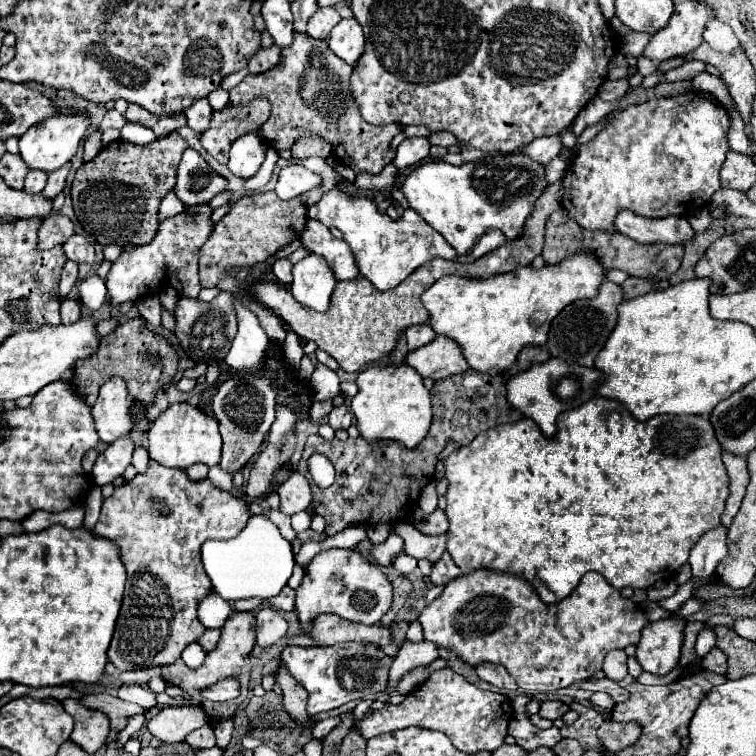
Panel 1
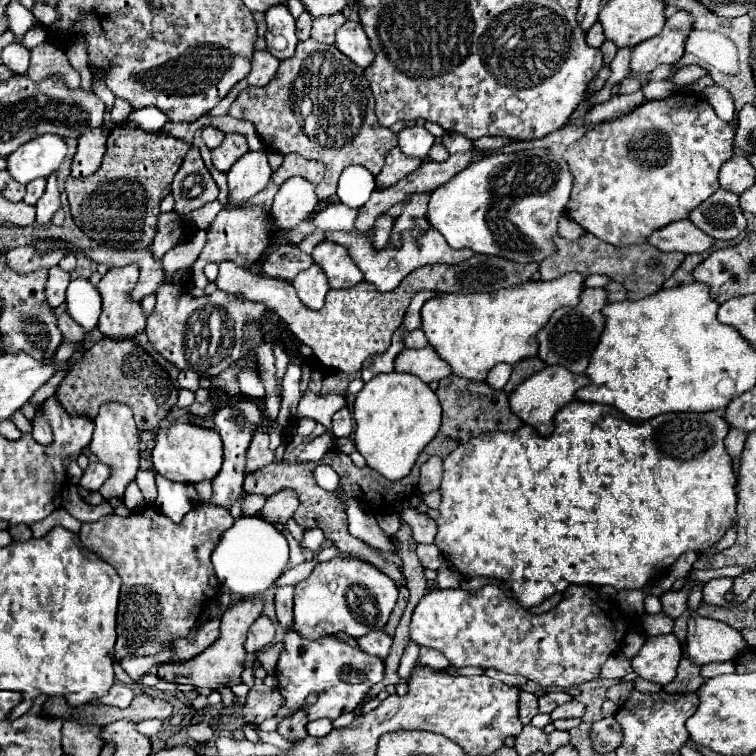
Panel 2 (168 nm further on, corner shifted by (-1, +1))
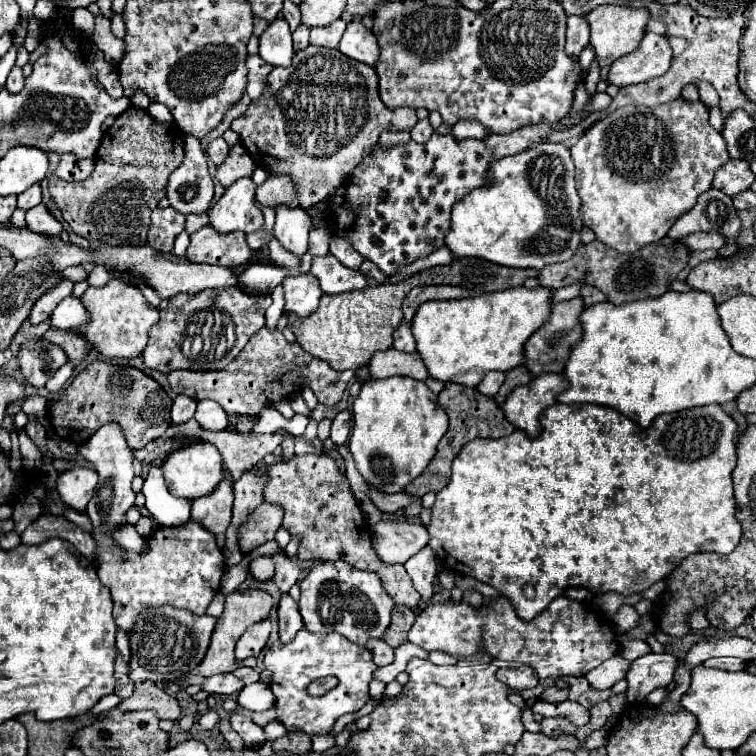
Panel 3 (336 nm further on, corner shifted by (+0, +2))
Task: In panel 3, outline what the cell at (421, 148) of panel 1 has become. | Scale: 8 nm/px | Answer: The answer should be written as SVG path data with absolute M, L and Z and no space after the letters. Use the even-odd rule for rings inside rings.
M423 119L423 121L417 121L417 125L411 129L411 139L417 141L417 143L425 143L433 133L433 127L429 125L429 119Z

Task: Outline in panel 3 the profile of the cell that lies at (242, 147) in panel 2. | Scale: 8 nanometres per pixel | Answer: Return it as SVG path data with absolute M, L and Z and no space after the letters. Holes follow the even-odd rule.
M239 143L231 149L229 159L221 167L217 167L217 179L223 187L229 187L241 177L251 177L255 167L257 167L257 163L251 159L251 155L247 155L245 147L241 147L241 143Z

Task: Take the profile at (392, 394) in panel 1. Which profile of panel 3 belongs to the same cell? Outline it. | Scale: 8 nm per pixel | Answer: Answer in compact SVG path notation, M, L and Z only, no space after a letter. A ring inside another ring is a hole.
M387 377L379 381L363 383L355 403L353 403L353 433L349 439L349 449L353 461L363 475L363 479L377 487L381 493L403 493L405 487L417 479L437 453L437 443L447 433L449 421L443 407L437 403L437 395L417 379L409 377Z

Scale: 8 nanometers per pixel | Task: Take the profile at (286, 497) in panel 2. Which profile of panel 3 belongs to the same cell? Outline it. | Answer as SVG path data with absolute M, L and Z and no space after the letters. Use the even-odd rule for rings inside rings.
M261 503L249 519L239 527L239 549L241 553L251 553L259 545L271 541L275 531L281 527L281 507L271 503Z

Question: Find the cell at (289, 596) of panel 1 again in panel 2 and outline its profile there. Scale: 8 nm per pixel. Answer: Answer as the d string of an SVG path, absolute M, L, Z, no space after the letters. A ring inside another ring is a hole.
M282 586L276 588L276 596L274 596L274 606L276 606L276 616L280 620L280 624L284 624L286 628L292 626L292 596L294 596L294 588L292 586Z

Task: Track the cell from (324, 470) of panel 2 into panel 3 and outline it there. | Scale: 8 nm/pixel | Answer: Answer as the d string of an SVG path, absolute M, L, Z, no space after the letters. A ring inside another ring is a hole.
M429 545L425 549L421 549L417 555L413 555L405 563L405 569L407 569L417 593L421 595L421 601L425 605L429 605L429 601L435 593L435 575L437 575L437 555L433 553L433 549Z

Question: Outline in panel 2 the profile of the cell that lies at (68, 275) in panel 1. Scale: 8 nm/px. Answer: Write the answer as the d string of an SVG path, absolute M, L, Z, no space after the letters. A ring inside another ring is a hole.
M60 266L50 268L50 276L48 276L48 284L46 284L46 300L52 308L58 308L64 302L68 284L70 284L70 274L66 270L62 270Z

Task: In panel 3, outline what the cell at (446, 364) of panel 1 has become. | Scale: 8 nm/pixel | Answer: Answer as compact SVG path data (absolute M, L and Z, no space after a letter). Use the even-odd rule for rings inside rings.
M393 347L383 353L375 353L367 365L369 365L371 379L403 375L403 377L413 377L417 381L425 381L429 377L429 373L425 371L425 365L421 363L421 357L417 353L403 353Z

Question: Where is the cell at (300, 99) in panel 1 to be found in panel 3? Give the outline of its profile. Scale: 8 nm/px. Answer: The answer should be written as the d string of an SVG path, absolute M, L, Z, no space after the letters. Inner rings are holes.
M309 45L305 51L293 55L293 63L289 67L277 67L269 73L261 99L253 101L245 117L235 119L231 129L239 135L243 147L259 167L267 169L271 175L287 175L295 183L299 205L309 209L329 197L329 191L333 191L333 187L337 187L337 183L341 183L357 163L361 163L363 155L379 141L381 131L409 131L417 123L415 109L389 109L381 101L377 85L379 77L375 67L349 59L337 49Z

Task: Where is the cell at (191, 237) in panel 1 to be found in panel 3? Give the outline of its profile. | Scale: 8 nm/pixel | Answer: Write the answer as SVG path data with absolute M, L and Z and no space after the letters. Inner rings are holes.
M113 277L101 289L89 287L81 297L81 303L91 317L81 329L81 335L91 343L93 349L103 351L103 357L111 359L133 359L143 353L149 327L159 319L159 311L145 303L145 297L137 291L137 287Z

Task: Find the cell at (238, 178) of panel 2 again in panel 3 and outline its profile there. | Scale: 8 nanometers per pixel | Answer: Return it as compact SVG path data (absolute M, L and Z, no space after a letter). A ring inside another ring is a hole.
M239 179L237 183L233 183L233 187L227 187L219 203L209 209L209 225L221 235L233 231L243 231L243 233L259 231L263 225L263 215L255 203L255 183L251 179Z

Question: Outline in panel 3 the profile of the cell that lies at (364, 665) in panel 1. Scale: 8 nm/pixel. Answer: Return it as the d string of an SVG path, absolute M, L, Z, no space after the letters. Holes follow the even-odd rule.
M301 629L291 643L278 641L271 645L263 663L265 669L271 671L271 691L275 695L277 721L281 721L287 731L303 731L309 737L329 733L341 715L359 711L369 701L369 681L377 669L365 647L347 643L347 639L341 639L337 633L311 633L307 629ZM327 675L335 675L339 679L337 687L327 691L323 697L305 695L311 681Z

